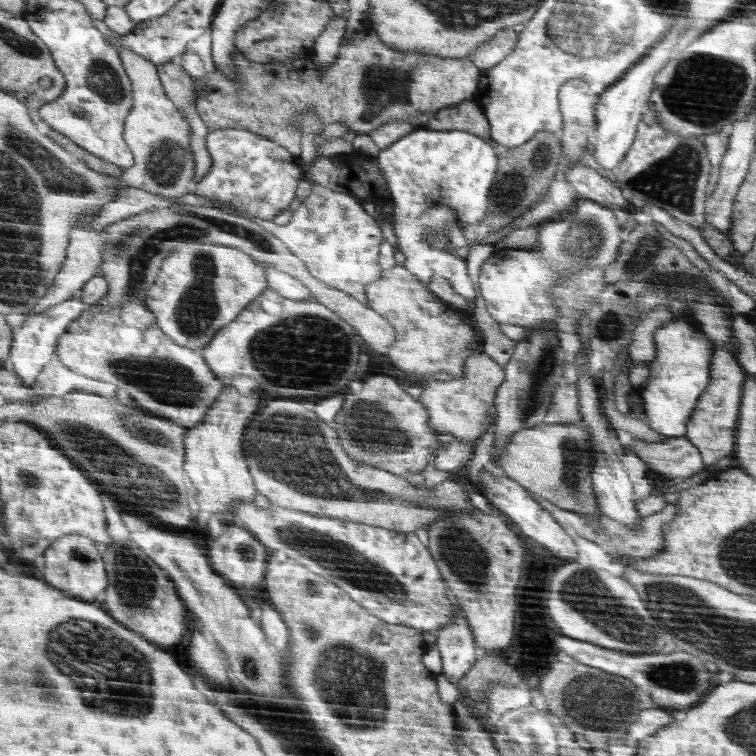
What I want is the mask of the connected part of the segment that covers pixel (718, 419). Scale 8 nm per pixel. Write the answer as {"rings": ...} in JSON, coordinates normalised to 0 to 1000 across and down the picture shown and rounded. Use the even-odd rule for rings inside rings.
{"rings":[[[952,460],[943,468],[940,481],[940,503],[937,513],[927,521],[918,546],[910,558],[910,571],[906,577],[925,595],[933,619],[944,616],[952,606],[963,603],[971,595],[971,569],[976,558],[979,540],[979,521],[983,521],[981,505],[984,492],[971,476],[966,466]]]}

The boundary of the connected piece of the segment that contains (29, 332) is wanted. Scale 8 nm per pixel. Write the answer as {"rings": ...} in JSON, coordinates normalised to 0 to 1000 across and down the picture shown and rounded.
{"rings":[[[106,384],[95,397],[81,399],[62,413],[41,418],[32,430],[20,435],[19,460],[12,471],[12,483],[37,511],[46,508],[61,483],[74,472],[78,450],[89,440],[91,431],[114,413],[115,407],[110,397],[110,384]]]}

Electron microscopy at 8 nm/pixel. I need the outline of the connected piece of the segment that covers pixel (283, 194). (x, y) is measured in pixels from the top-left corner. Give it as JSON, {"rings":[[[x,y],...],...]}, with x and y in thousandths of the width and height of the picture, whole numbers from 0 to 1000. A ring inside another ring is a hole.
{"rings":[[[310,169],[279,172],[274,198],[282,217],[276,229],[254,249],[262,259],[303,269],[307,276],[323,284],[352,292],[360,292],[373,278],[382,276],[393,246],[402,235],[396,206],[335,173]]]}

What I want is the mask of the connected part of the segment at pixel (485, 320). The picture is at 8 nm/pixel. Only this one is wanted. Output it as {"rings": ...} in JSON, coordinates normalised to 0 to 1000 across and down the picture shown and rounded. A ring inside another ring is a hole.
{"rings":[[[632,390],[627,399],[628,409],[626,415],[632,425],[640,450],[638,466],[659,480],[659,483],[667,484],[677,474],[680,458],[685,454],[665,442],[661,427],[648,418],[648,413],[643,407],[643,398],[638,392]]]}

